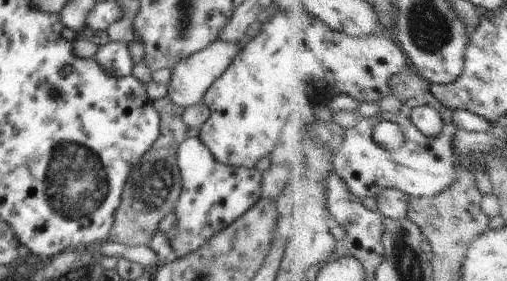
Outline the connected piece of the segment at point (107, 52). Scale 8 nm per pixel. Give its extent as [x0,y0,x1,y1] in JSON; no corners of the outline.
[95,41,134,77]

